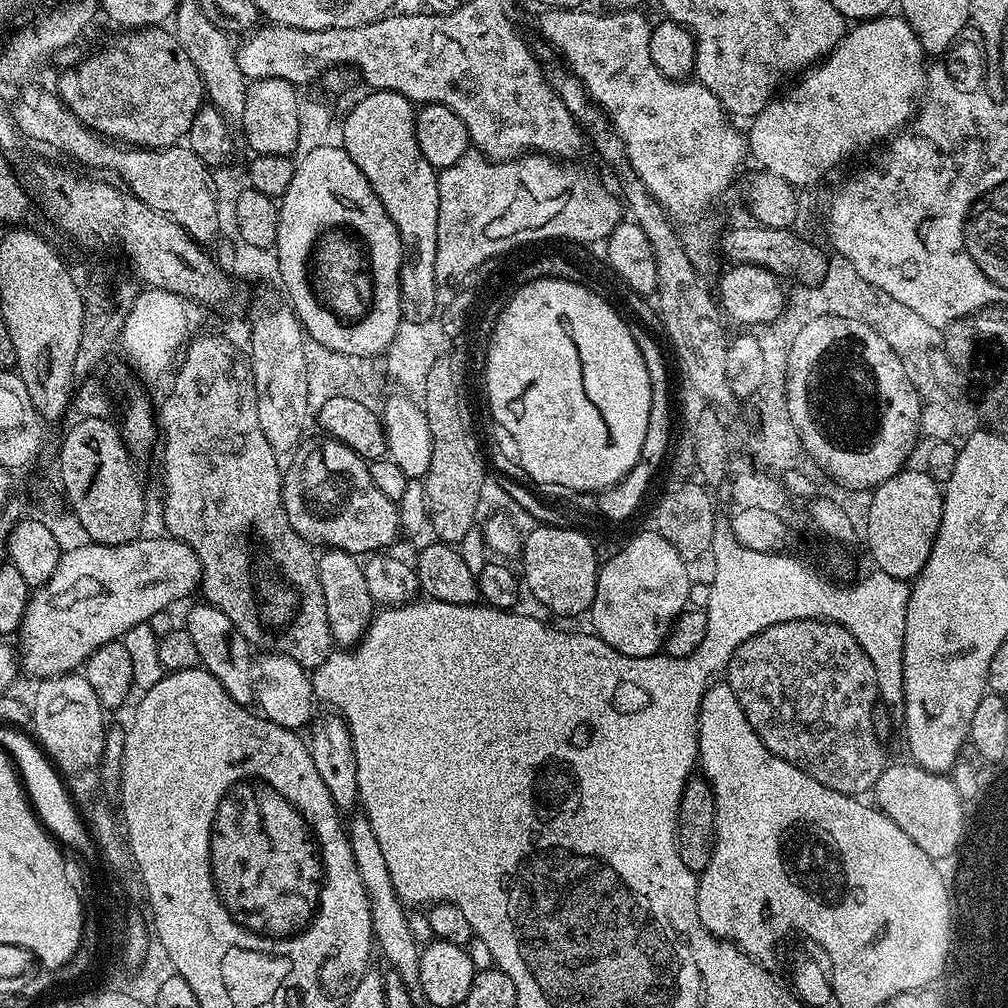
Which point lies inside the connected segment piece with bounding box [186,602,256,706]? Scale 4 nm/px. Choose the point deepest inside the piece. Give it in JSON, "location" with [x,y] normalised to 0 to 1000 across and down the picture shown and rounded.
{"location":[223,648]}

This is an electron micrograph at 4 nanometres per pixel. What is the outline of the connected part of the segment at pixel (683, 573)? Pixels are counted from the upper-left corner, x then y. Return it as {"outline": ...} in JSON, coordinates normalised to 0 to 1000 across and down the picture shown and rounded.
{"outline":[[[650,526],[635,528],[623,541],[616,543],[605,558],[594,561],[591,569],[591,588],[585,604],[586,626],[618,651],[649,651],[658,644],[667,616],[680,606],[683,599],[684,561]]]}

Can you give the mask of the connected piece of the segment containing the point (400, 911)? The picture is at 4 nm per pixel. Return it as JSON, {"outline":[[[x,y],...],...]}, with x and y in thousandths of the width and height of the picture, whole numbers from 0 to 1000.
{"outline":[[[355,808],[343,824],[348,835],[348,843],[352,851],[352,859],[356,870],[359,871],[360,881],[364,885],[365,897],[368,900],[368,917],[370,932],[374,941],[381,946],[389,962],[404,979],[409,982],[417,975],[417,938],[415,938],[407,917],[403,911],[402,900],[394,891],[387,871],[386,860],[379,851],[379,841],[371,828],[365,811]]]}

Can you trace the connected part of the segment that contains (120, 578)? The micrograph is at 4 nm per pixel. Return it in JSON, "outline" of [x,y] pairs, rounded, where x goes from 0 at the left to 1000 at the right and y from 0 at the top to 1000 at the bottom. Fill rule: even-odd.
{"outline":[[[140,534],[130,536],[128,540],[93,540],[90,538],[83,539],[79,544],[61,547],[60,557],[54,565],[54,569],[50,569],[48,576],[41,583],[35,584],[28,592],[28,600],[26,601],[26,609],[22,613],[18,624],[18,632],[20,631],[20,643],[18,639],[18,655],[30,670],[35,673],[51,673],[54,671],[62,671],[71,669],[76,666],[86,655],[89,649],[93,649],[93,645],[97,645],[103,639],[108,639],[110,635],[119,635],[127,625],[138,618],[148,618],[154,616],[154,611],[158,609],[162,603],[170,601],[174,595],[179,595],[182,591],[187,591],[189,587],[193,588],[198,581],[198,559],[196,558],[196,550],[192,550],[192,546],[188,540],[183,540],[180,536],[174,534],[162,534],[163,536],[146,536]]]}

